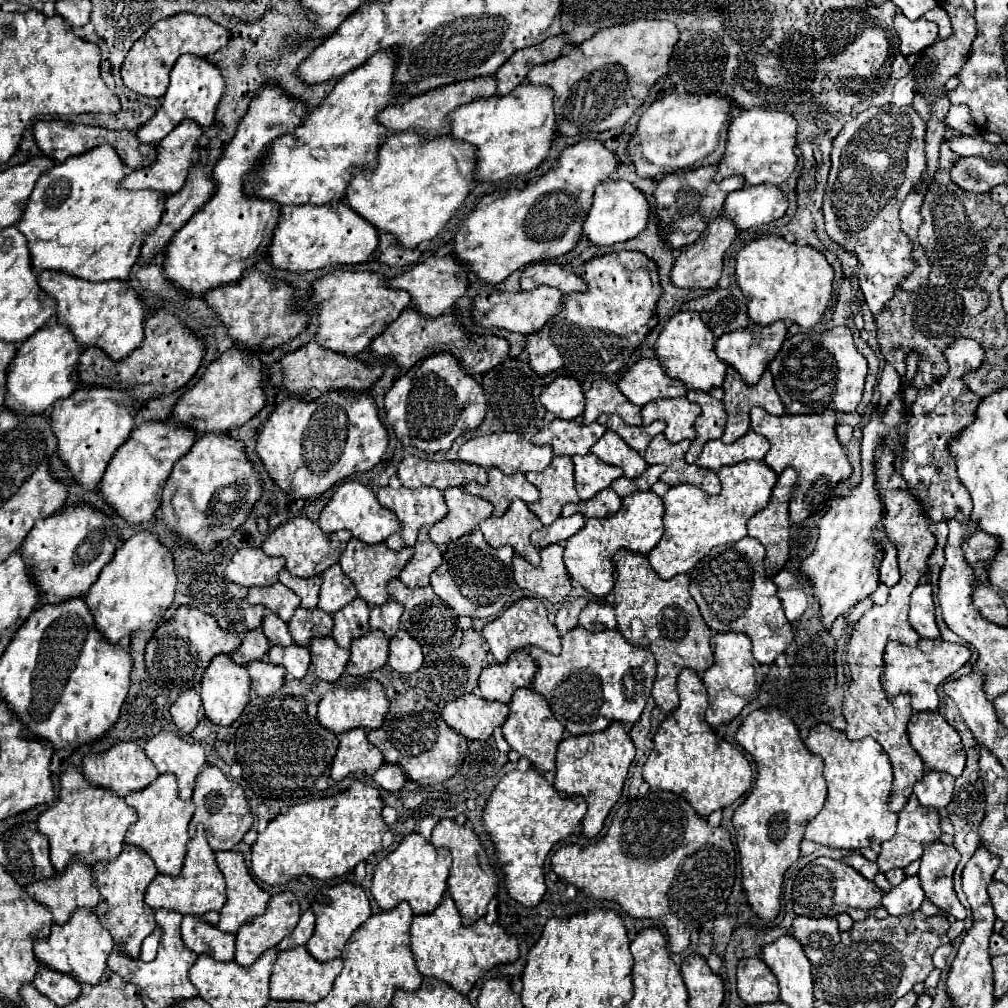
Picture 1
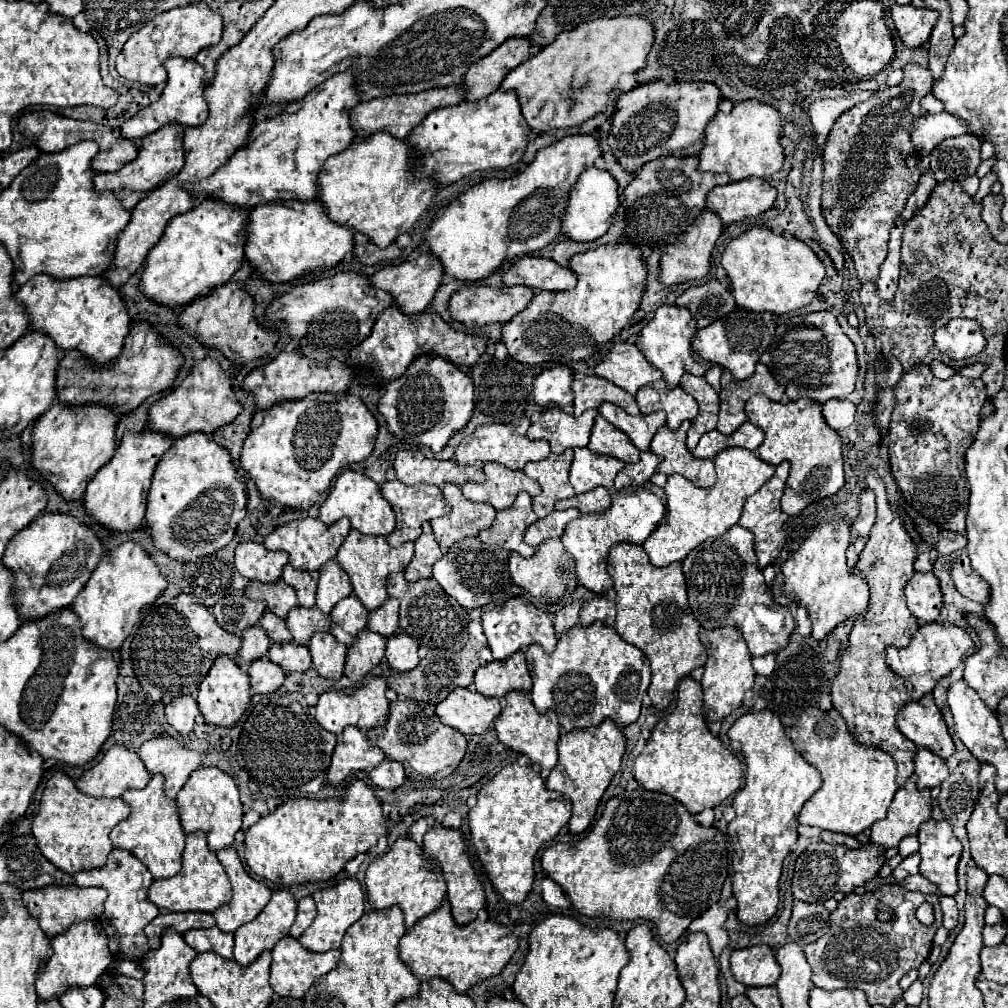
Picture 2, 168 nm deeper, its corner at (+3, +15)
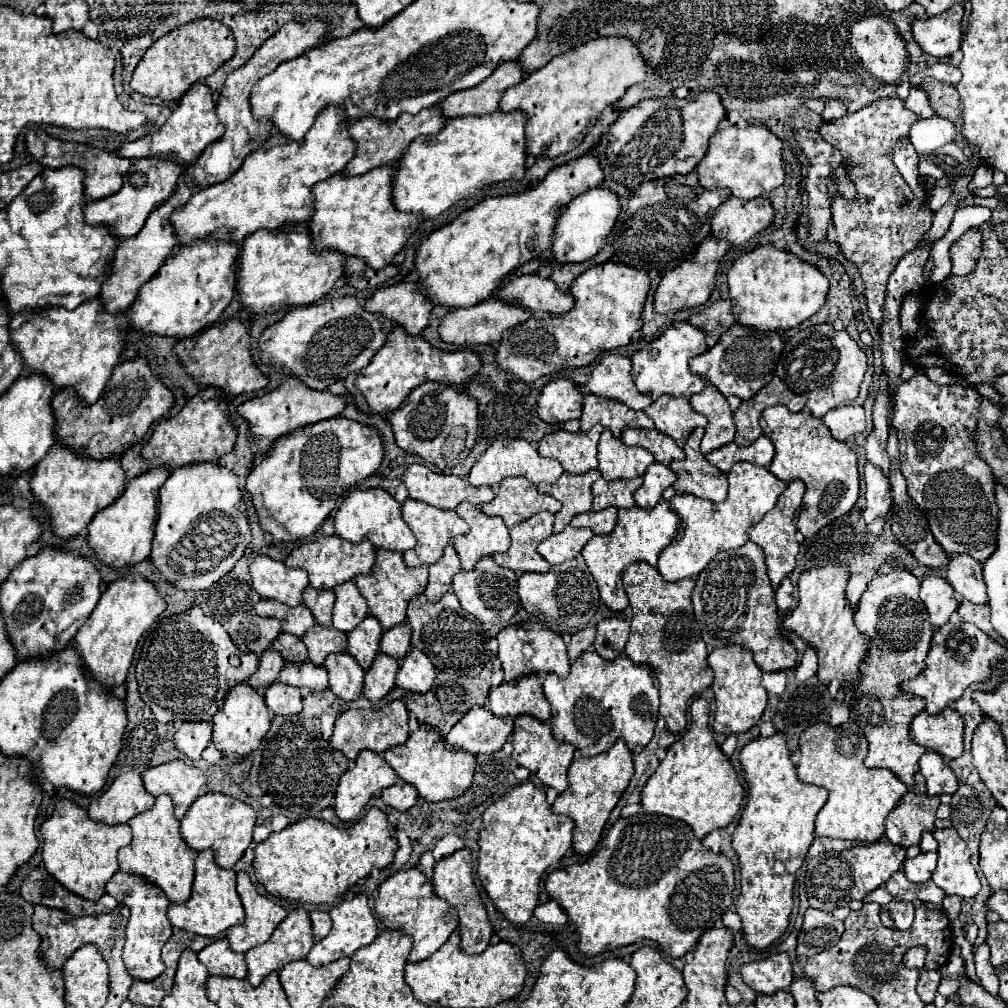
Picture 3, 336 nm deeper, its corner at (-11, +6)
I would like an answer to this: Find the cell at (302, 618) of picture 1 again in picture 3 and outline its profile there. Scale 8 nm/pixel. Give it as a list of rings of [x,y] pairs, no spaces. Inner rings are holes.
[[[317,623],[301,639],[309,649],[309,659],[315,665],[323,665],[323,661],[329,653],[339,653],[339,651],[347,649],[345,633],[339,633],[339,629],[335,629],[335,627],[321,627]]]

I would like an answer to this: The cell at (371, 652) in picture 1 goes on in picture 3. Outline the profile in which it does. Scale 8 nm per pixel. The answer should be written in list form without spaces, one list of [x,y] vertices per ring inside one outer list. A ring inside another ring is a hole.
[[[379,653],[379,657],[375,657],[371,669],[365,673],[363,695],[369,701],[383,699],[389,693],[389,689],[395,685],[397,669],[399,669],[399,663],[391,655]]]

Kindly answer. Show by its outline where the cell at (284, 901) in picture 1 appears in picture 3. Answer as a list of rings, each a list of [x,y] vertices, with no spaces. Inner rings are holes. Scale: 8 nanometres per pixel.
[[[303,907],[289,911],[289,915],[277,925],[275,933],[263,945],[257,945],[255,949],[249,949],[245,953],[245,961],[249,965],[249,975],[247,975],[249,983],[253,987],[257,987],[263,981],[263,977],[269,975],[271,971],[279,971],[279,969],[283,969],[291,961],[305,959],[307,953],[311,951],[311,947],[313,947],[313,933],[311,933],[309,913]]]

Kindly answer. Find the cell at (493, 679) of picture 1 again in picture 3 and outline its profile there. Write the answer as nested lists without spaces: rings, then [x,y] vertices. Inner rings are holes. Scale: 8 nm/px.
[[[527,675],[515,683],[501,683],[499,687],[491,687],[489,711],[499,717],[517,717],[527,713],[539,721],[547,721],[551,717],[551,705],[537,675]]]

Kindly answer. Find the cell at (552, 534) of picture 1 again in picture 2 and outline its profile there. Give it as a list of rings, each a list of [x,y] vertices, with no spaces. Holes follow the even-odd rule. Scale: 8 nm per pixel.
[[[575,508],[563,510],[563,512],[553,510],[549,516],[533,522],[533,524],[525,530],[525,542],[527,542],[529,546],[537,548],[537,546],[541,546],[545,540],[549,540],[549,538],[561,538],[565,526],[567,526],[571,520],[579,518],[579,516],[581,516],[581,512],[577,512]]]

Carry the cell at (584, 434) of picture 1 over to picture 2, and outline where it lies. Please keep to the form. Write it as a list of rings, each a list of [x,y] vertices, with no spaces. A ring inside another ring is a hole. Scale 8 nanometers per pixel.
[[[549,408],[539,416],[539,420],[531,422],[527,438],[547,440],[553,454],[561,454],[567,448],[585,448],[595,416],[597,410],[583,412],[583,416],[575,418],[561,408]]]

